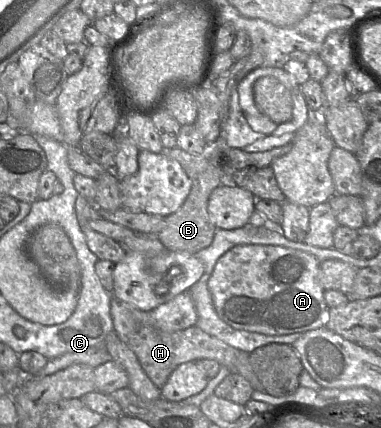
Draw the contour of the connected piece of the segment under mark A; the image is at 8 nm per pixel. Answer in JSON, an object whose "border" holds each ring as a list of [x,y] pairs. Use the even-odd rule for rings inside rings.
{"border":[[[238,245],[224,253],[208,277],[219,317],[231,327],[264,335],[305,333],[326,325],[328,306],[318,281],[320,261],[312,254],[283,246]]]}

